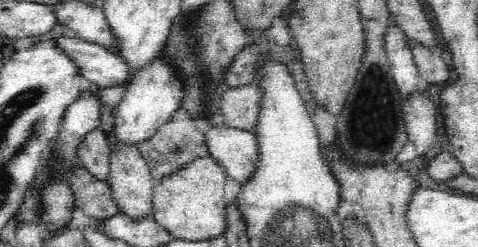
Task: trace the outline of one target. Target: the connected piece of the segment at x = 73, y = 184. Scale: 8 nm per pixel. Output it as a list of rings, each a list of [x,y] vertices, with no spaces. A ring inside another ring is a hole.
[[[79,166],[68,176],[68,182],[73,192],[74,206],[93,220],[105,220],[119,213],[119,205],[113,200],[108,180],[98,179]]]

